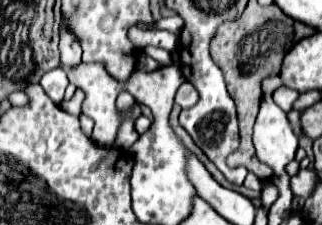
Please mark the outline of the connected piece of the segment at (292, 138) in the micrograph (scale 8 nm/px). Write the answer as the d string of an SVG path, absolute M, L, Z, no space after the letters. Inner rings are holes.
M272 94L262 97L253 127L253 144L257 158L269 164L273 172L285 172L285 166L295 158L299 138L293 134L287 114L275 104Z

